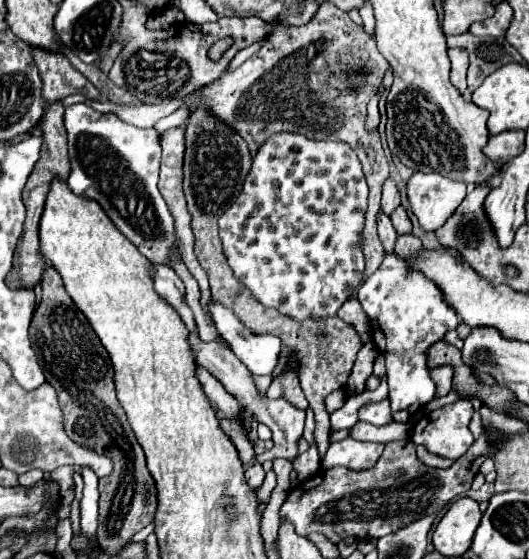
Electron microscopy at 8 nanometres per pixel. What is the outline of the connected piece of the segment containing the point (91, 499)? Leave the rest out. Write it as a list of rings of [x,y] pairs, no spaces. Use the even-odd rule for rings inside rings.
[[[81,468],[81,476],[83,476],[83,482],[85,482],[83,498],[81,498],[81,528],[91,538],[91,542],[95,542],[95,532],[97,532],[97,500],[99,500],[97,476],[93,472],[87,472],[87,468]]]

